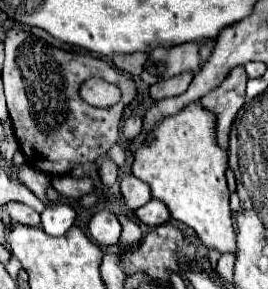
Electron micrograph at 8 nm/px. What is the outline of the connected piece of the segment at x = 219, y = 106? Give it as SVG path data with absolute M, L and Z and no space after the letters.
M236 67L230 75L206 97L200 99L204 109L214 113L216 117L216 141L222 149L228 149L228 135L236 113L242 109L246 101L246 71L244 67Z

